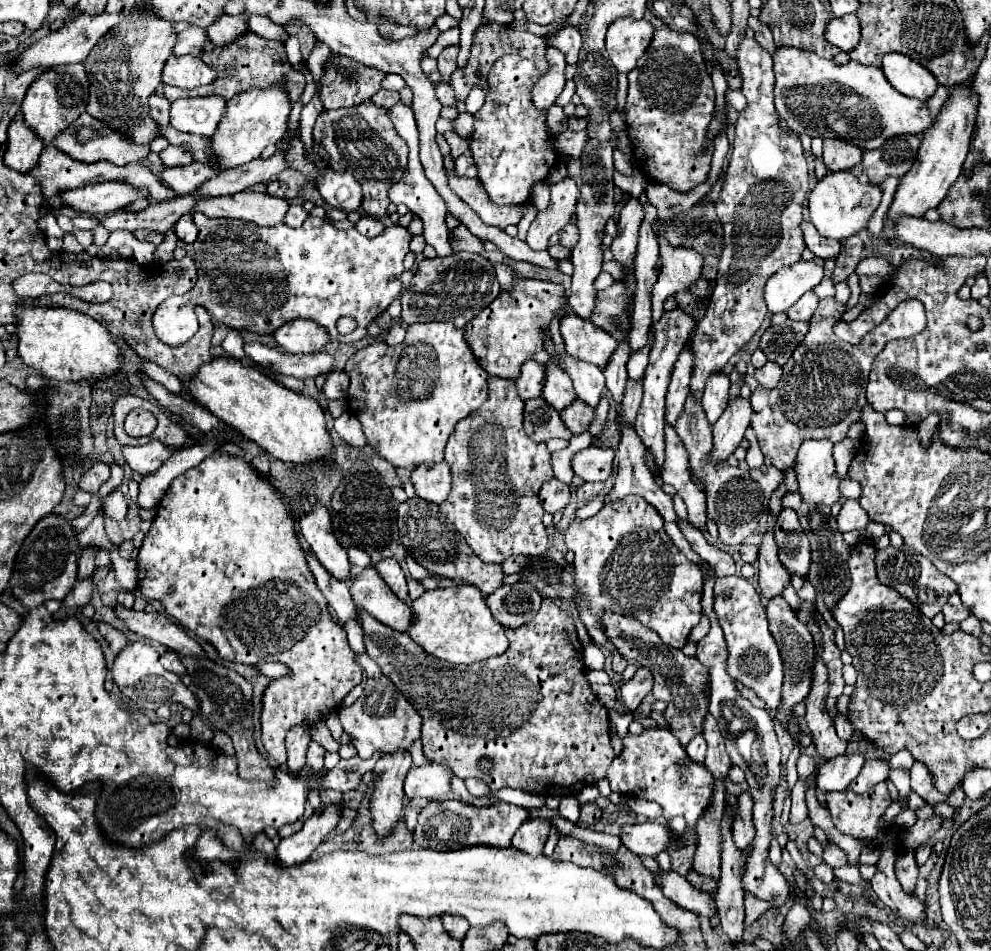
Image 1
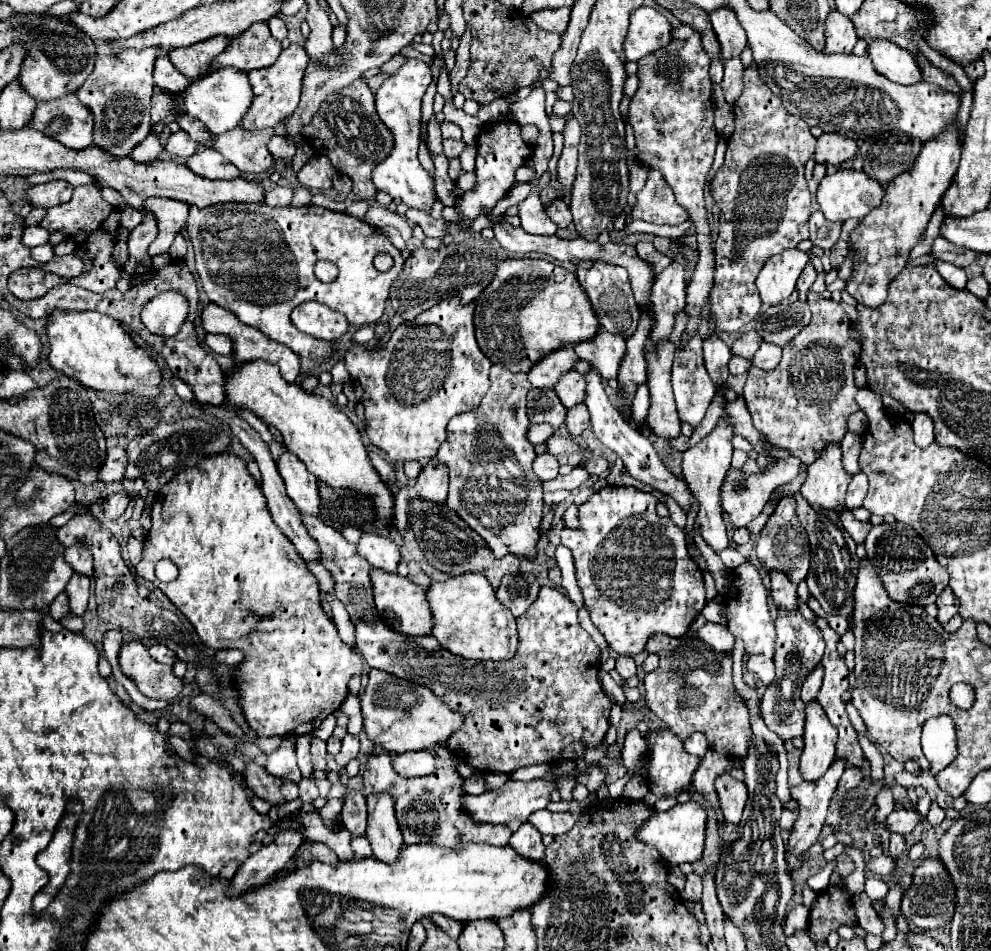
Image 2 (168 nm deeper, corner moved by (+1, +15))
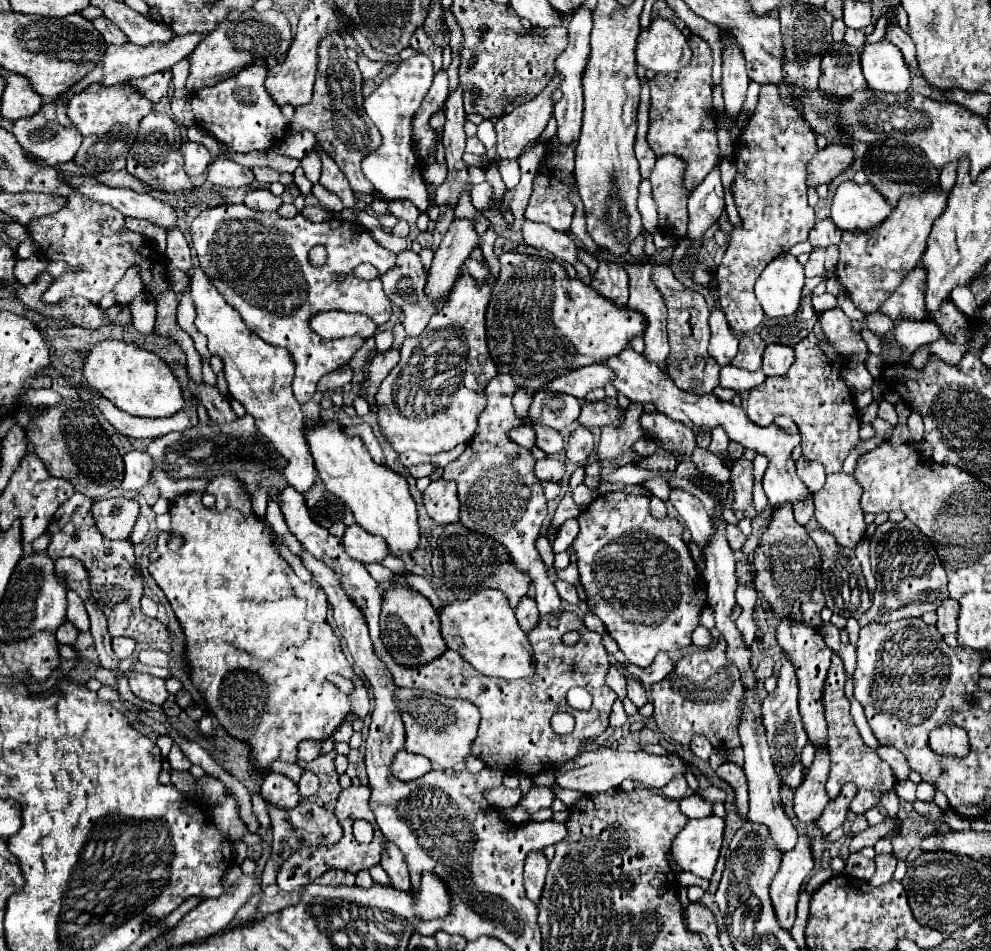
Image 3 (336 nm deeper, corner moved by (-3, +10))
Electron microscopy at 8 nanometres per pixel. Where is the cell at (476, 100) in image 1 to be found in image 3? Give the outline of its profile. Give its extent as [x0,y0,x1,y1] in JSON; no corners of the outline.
[478,119,498,161]

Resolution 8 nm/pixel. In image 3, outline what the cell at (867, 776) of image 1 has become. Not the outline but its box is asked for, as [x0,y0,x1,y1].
[818,783,856,833]

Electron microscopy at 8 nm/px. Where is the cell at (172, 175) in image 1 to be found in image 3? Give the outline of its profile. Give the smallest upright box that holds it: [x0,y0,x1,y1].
[206,159,254,187]

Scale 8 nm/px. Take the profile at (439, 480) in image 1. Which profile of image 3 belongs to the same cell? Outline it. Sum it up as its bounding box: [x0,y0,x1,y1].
[422,477,458,525]

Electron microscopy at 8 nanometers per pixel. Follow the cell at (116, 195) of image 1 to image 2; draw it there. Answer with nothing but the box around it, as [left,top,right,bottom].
[24,180,72,208]

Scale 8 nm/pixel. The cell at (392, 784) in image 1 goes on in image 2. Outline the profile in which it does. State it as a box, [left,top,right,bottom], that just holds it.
[366,794,402,862]

